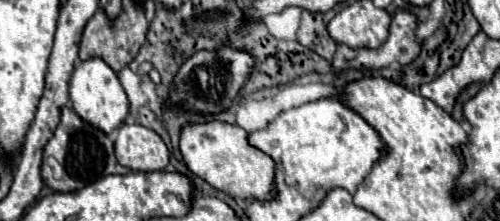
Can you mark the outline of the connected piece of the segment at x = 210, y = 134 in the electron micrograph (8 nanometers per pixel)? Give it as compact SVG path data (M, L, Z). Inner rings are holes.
M210 121L204 125L186 125L180 137L180 151L188 169L208 181L214 189L236 199L272 199L274 197L274 161L248 143L248 133L238 125Z

